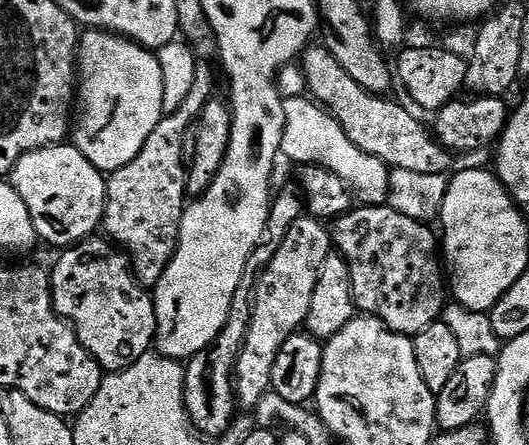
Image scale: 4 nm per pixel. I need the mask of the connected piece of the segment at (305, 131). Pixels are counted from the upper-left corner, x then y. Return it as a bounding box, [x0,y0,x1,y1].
[281,96,390,206]

